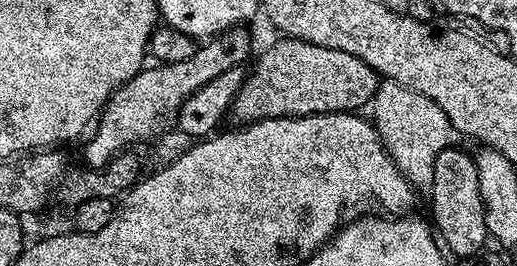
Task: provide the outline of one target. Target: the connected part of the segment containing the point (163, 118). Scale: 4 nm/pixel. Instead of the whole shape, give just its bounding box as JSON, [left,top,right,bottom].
[84,28,252,168]

